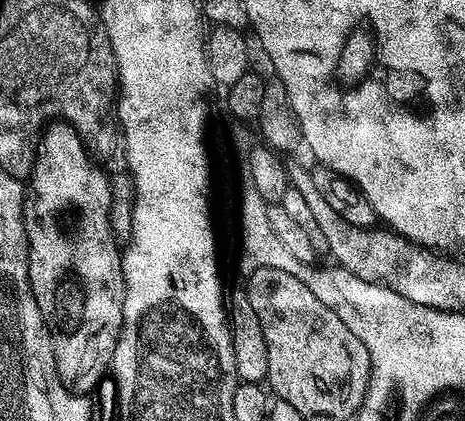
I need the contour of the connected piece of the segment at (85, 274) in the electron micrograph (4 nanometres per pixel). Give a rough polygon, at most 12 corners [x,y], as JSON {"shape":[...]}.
{"shape":[[49,124],[28,278],[60,381],[88,395],[124,318],[112,185]]}

